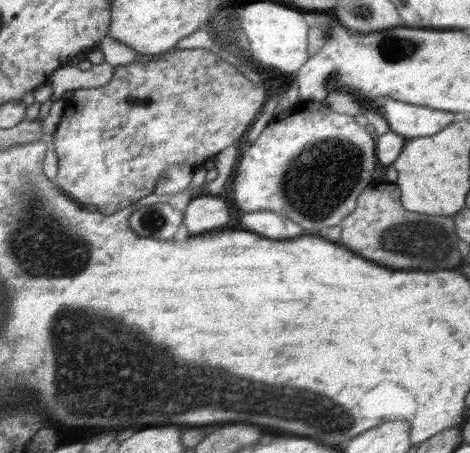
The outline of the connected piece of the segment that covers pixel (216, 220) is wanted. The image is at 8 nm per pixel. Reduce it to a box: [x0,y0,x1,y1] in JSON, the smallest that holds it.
[181,193,232,236]

